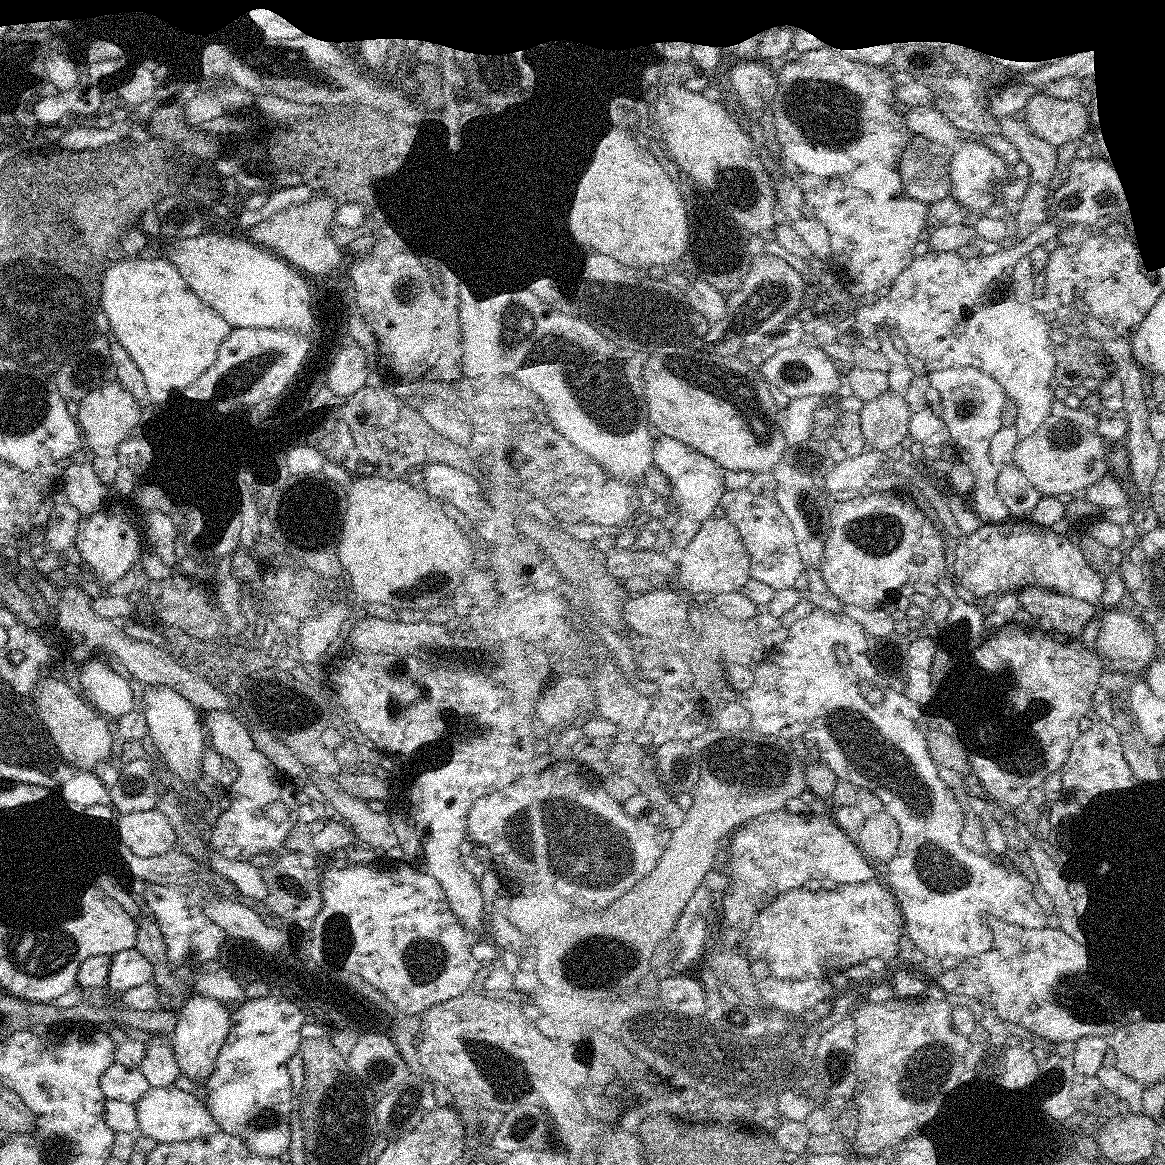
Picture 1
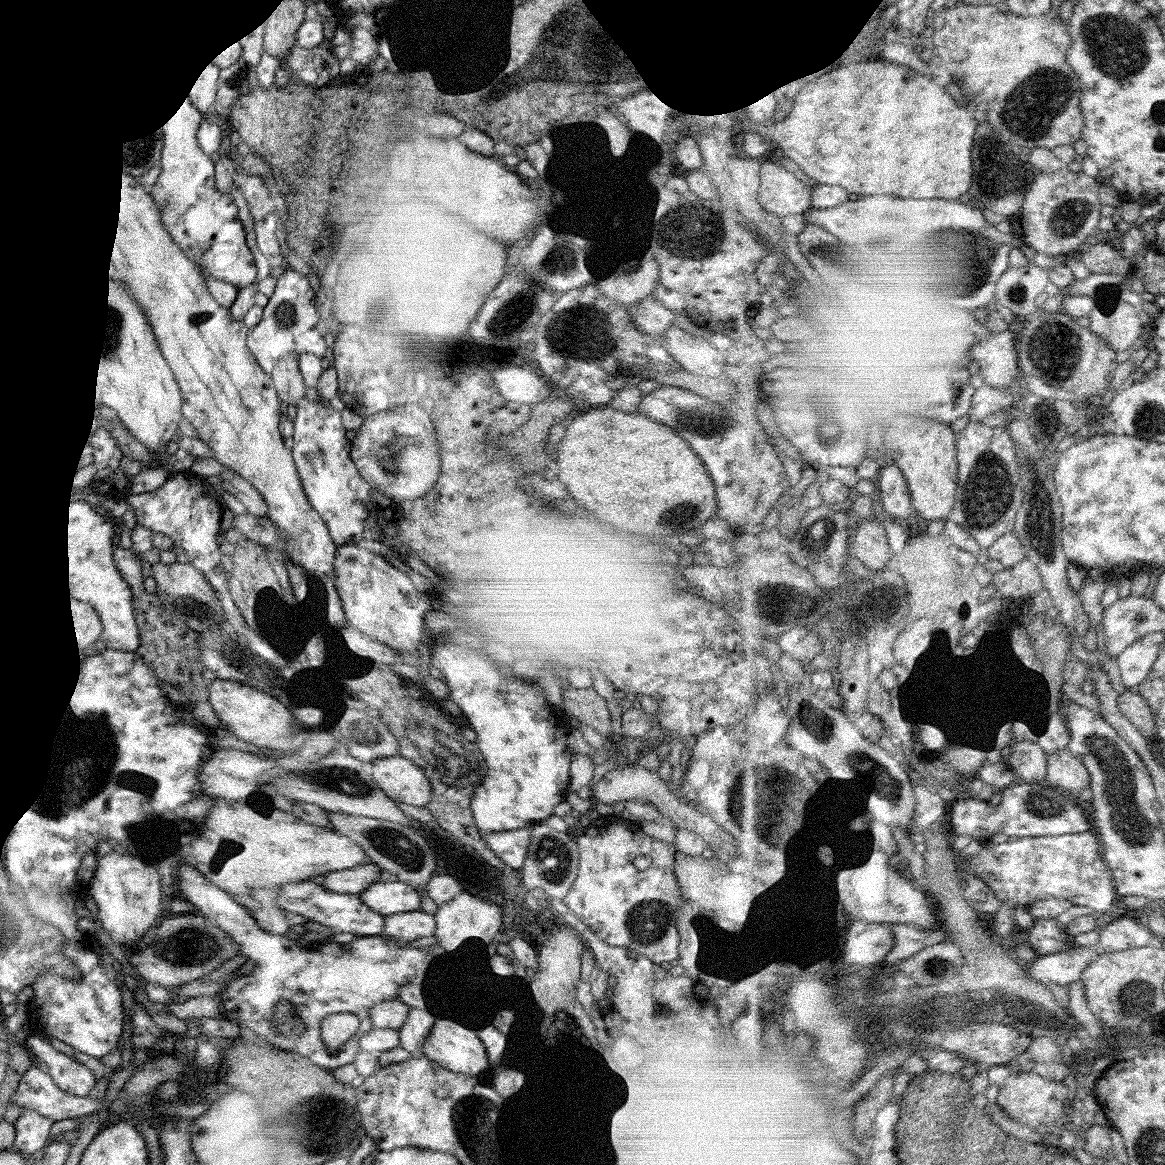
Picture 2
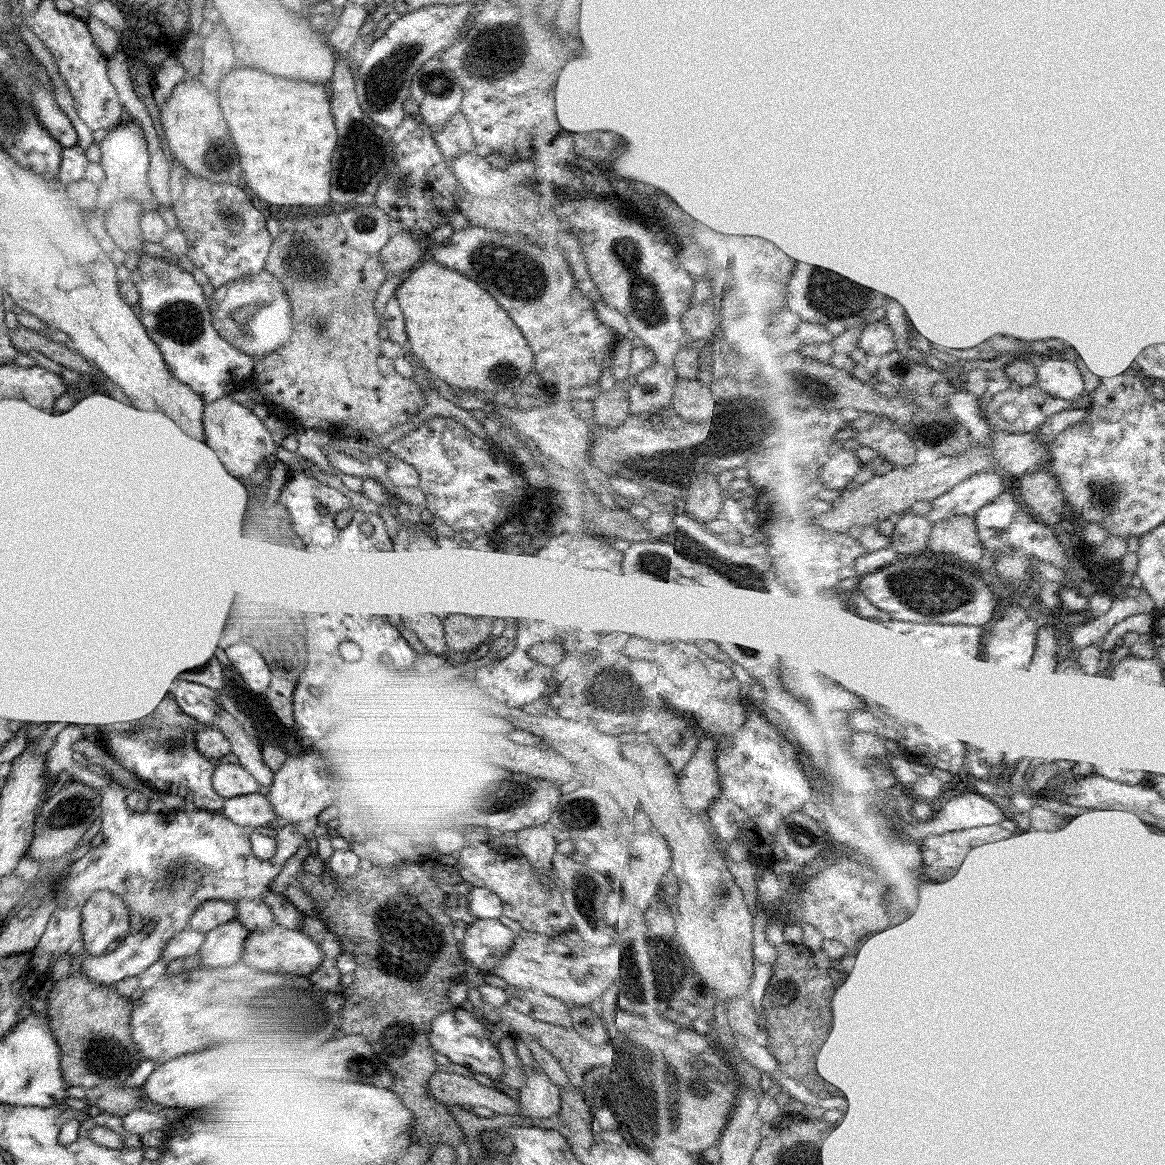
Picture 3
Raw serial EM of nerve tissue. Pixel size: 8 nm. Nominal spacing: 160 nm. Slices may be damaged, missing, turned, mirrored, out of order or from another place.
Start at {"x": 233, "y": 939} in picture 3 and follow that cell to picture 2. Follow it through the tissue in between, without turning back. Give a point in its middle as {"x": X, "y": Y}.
{"x": 412, "y": 1033}

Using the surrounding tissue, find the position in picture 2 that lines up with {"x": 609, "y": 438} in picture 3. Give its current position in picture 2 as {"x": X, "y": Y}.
{"x": 789, "y": 574}

